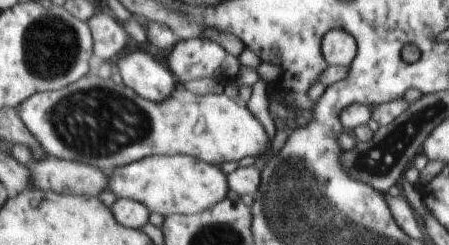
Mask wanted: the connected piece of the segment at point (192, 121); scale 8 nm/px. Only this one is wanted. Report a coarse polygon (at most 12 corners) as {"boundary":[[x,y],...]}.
{"boundary":[[98,76],[17,116],[49,156],[108,175],[150,155],[221,165],[269,147],[228,95],[142,99]]}

